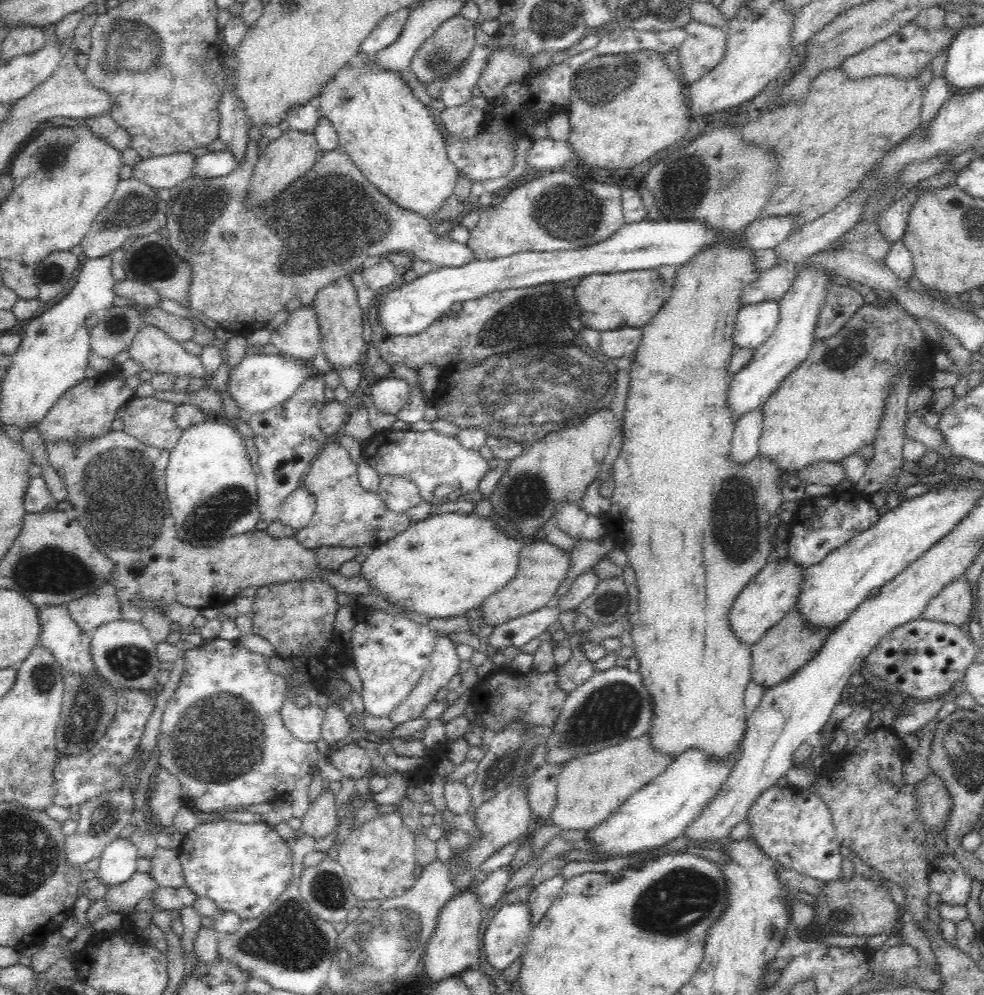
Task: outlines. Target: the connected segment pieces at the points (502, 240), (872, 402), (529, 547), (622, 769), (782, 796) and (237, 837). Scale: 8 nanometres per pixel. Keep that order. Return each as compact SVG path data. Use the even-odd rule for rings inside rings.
M578 166L552 171L543 170L538 178L509 190L509 194L501 196L494 205L479 210L479 221L469 232L469 238L465 244L472 251L474 261L504 258L504 256L512 256L518 252L576 250L576 248L606 240L614 232L618 232L626 223L621 203L622 186L582 182L580 178L572 176L576 168Z
M887 299L888 302L883 306L876 306L872 303L864 303L855 315L848 320L848 322L831 337L824 337L822 340L817 340L813 343L808 356L797 368L780 383L780 387L768 398L768 401L761 407L763 420L763 428L761 431L761 436L759 439L759 452L758 455L762 457L768 457L772 460L772 463L776 463L778 467L788 471L802 470L810 464L816 462L831 462L840 463L840 460L844 456L850 456L854 454L858 449L871 444L875 441L875 435L880 427L882 416L884 415L885 405L887 404L887 399L890 388L893 388L895 377L897 372L900 371L907 363L919 364L922 358L917 358L917 356L924 356L926 348L924 347L924 342L926 337L924 331L920 329L920 325L914 315L911 315L904 307L901 307L897 301L894 299Z
M530 540L518 552L516 576L513 576L512 580L504 585L504 588L487 596L484 602L478 606L481 607L481 615L483 615L483 619L480 621L490 626L496 626L544 608L555 597L558 586L566 578L568 568L570 568L570 553L568 551L562 551L546 540Z
M650 735L626 739L602 750L568 760L560 772L550 820L562 830L590 830L604 822L633 792L646 786L675 758L652 749Z
M778 783L767 788L752 801L745 820L750 824L751 838L756 846L784 869L824 882L840 878L844 858L836 842L832 813L808 787Z
M216 819L200 823L194 830L184 834L184 840L178 852L186 887L190 888L197 898L214 900L219 910L238 914L242 921L257 918L266 912L293 880L291 844L278 835L274 825L265 821L238 823Z

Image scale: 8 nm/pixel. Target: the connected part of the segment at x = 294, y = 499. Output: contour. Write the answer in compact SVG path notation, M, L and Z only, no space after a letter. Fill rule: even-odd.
M302 484L284 500L279 519L284 525L290 526L294 530L300 530L300 528L308 526L315 512L315 496L310 494Z

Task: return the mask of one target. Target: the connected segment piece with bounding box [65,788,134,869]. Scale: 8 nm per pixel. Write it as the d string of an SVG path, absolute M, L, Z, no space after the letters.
M126 788L99 794L98 797L88 799L85 803L76 806L76 811L80 814L77 829L73 834L65 836L67 864L83 869L88 862L100 858L106 845L116 840L120 831L129 825L133 808L132 794Z

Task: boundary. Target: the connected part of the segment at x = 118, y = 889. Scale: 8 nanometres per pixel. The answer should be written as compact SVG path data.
M134 872L124 884L110 886L102 899L106 902L109 910L128 916L134 912L140 900L154 894L157 888L156 880L151 874Z

